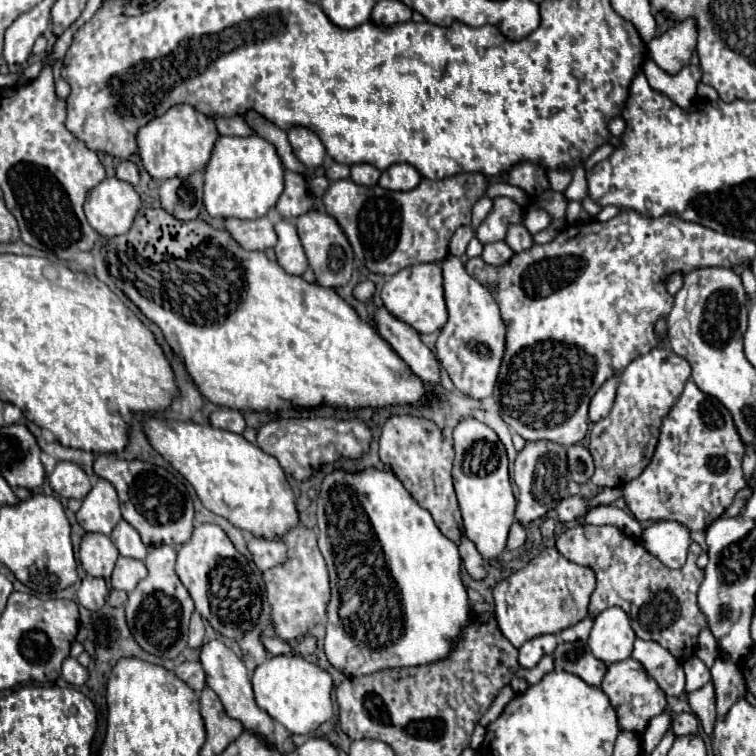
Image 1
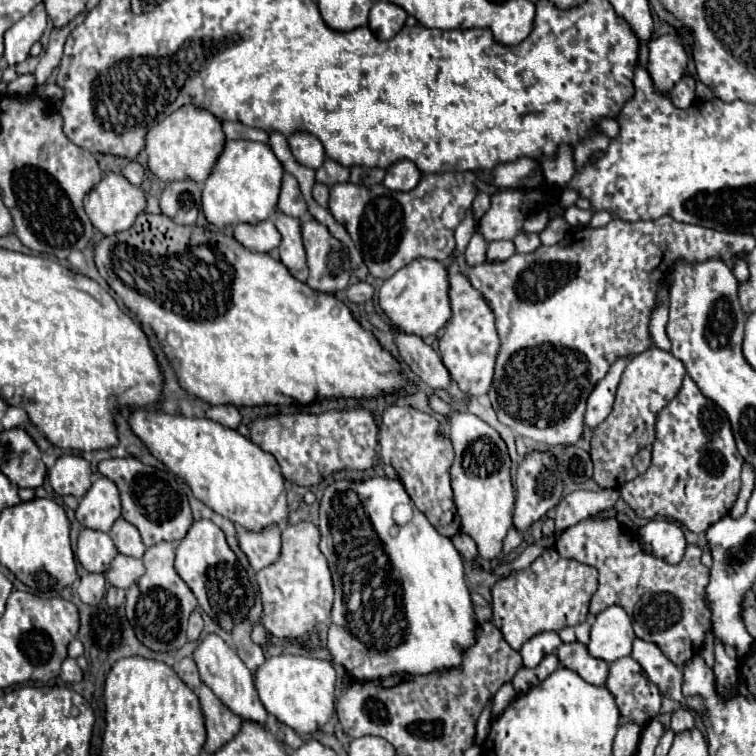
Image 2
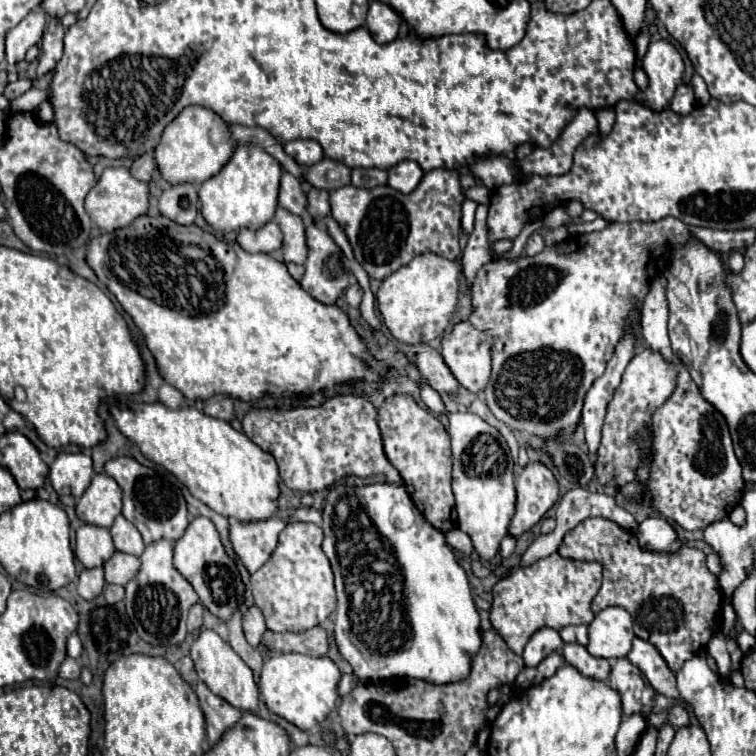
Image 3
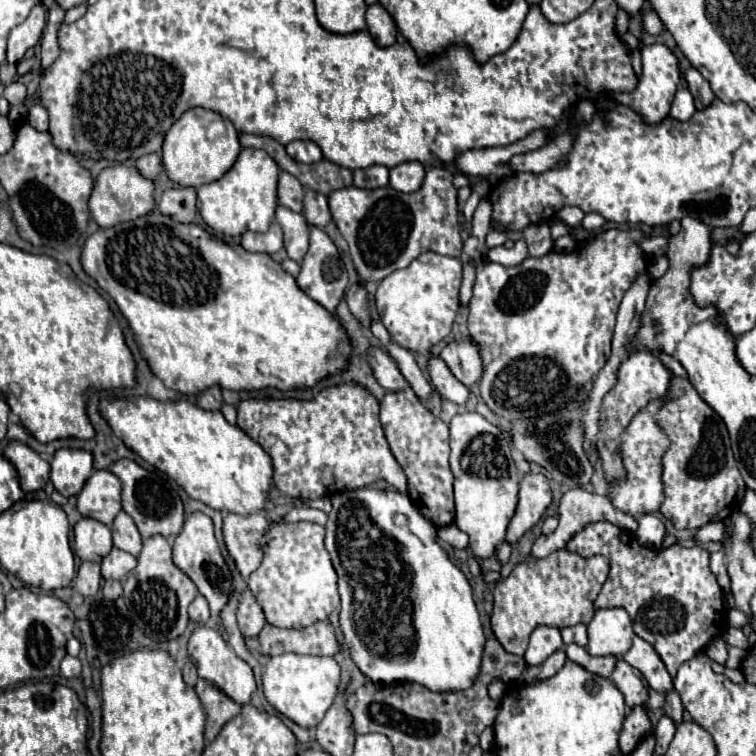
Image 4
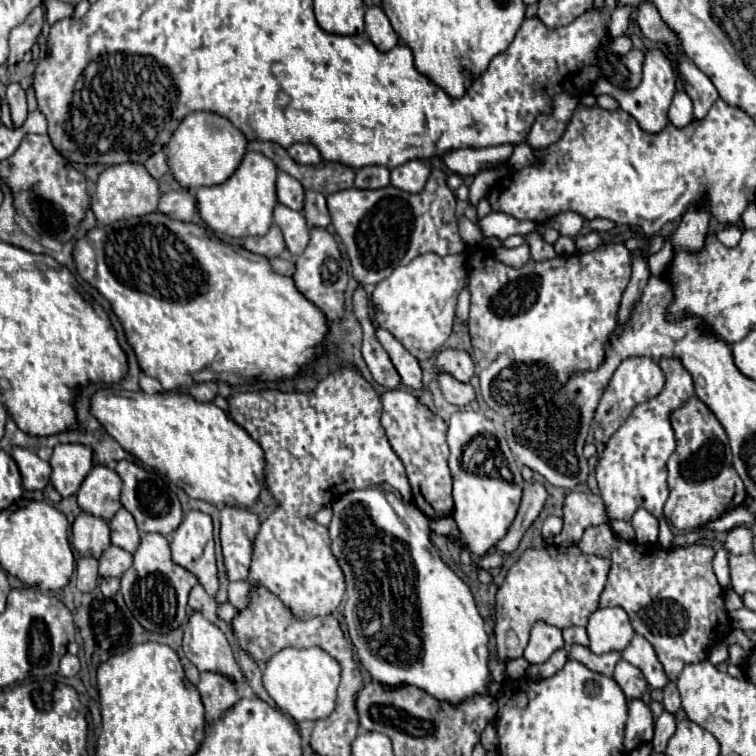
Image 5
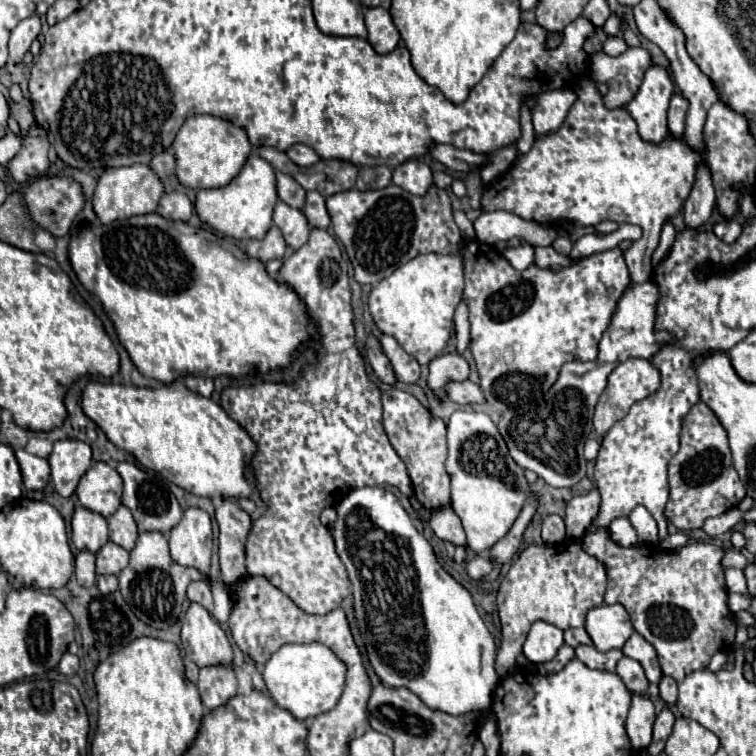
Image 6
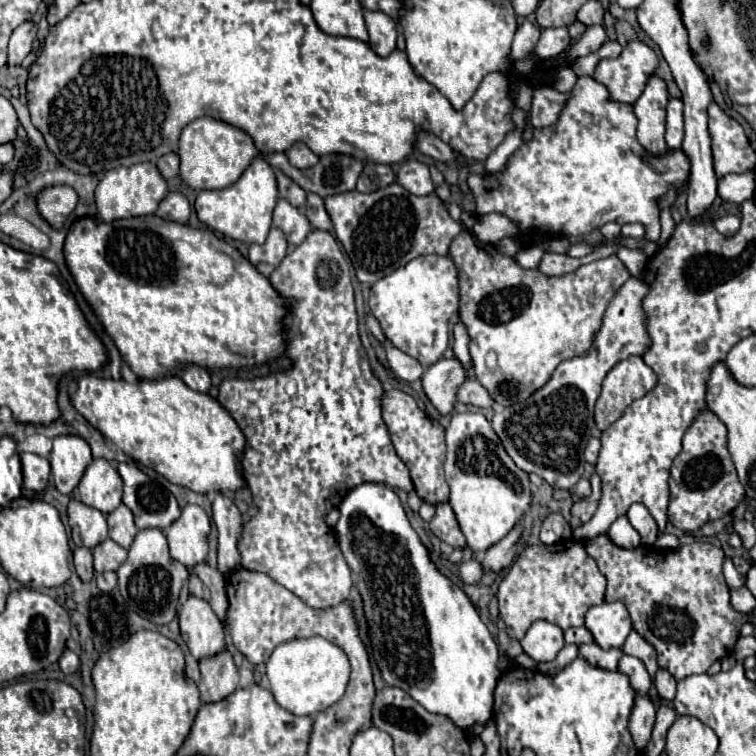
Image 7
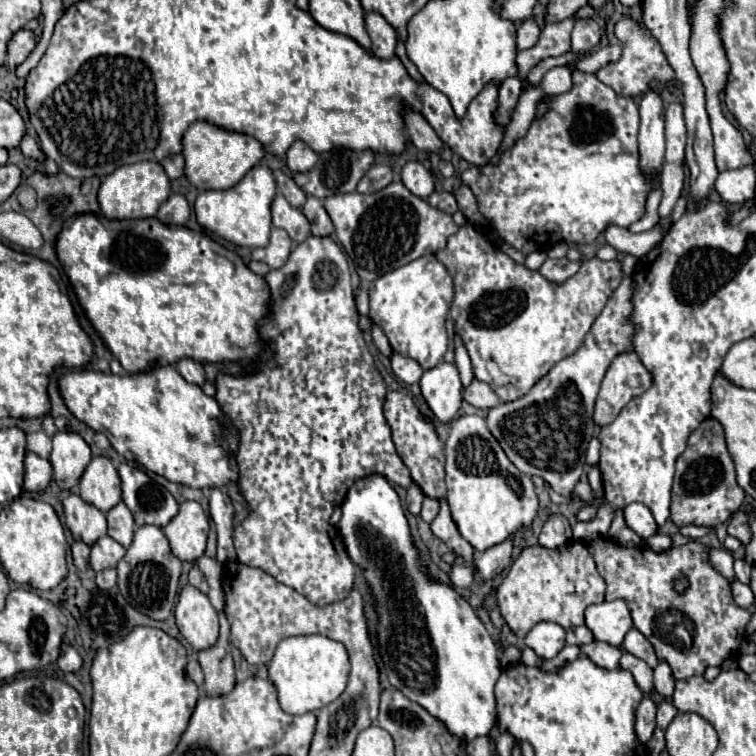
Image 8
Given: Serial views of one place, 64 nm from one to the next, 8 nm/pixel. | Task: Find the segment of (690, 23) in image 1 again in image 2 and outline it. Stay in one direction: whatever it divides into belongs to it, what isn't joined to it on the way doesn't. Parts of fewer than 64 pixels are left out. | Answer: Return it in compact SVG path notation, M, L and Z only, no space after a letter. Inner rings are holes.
M666 34L650 40L648 72L658 92L668 94L670 88L684 76L688 62L688 40L678 34Z

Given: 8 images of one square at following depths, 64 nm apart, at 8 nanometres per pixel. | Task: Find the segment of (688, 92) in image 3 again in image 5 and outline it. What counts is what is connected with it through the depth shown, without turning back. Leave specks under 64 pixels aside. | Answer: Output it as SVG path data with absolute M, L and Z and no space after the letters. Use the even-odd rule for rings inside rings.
M686 92L674 94L674 100L672 100L670 112L668 112L668 120L676 128L684 128L686 124L692 122L692 100L688 98Z

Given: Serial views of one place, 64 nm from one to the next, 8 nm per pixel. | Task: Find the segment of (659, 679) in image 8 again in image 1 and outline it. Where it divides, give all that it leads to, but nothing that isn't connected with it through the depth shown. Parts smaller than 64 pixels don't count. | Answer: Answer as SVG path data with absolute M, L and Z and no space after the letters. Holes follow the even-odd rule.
M682 712L674 714L672 718L672 732L676 736L686 736L686 734L696 734L698 732L698 720L692 712Z

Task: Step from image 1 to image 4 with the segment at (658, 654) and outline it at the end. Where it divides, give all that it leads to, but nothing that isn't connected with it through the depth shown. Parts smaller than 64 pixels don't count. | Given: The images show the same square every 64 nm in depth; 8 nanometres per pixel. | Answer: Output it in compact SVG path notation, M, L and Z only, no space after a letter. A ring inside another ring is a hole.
M634 636L632 648L622 656L622 660L626 660L630 666L638 668L652 690L656 690L656 692L672 690L674 684L672 684L672 678L670 678L666 666L662 664L656 650L640 636Z

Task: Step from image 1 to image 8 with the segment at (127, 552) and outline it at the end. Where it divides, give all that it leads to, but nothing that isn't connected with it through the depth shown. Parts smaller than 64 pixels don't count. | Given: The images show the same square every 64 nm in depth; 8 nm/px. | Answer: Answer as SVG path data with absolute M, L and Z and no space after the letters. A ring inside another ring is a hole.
M118 502L108 514L108 534L120 542L124 548L130 546L132 538L134 538L134 530L136 530L136 524L134 524L134 518L132 518L132 512L126 508L124 502Z

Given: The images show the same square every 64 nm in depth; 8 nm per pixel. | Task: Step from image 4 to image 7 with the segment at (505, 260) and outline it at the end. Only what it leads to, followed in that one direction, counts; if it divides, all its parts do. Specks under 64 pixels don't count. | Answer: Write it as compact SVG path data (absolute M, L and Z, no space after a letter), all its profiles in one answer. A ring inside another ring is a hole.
M526 246L518 252L516 256L516 262L522 266L522 268L536 268L538 266L538 260L542 260L544 256L544 250L538 248L538 246Z

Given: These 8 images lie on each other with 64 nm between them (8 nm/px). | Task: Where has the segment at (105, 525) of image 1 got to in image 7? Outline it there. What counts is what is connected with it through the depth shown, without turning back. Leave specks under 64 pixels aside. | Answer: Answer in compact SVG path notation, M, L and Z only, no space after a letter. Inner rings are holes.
M96 458L86 468L78 484L78 494L84 504L110 514L122 502L122 478L108 460Z

